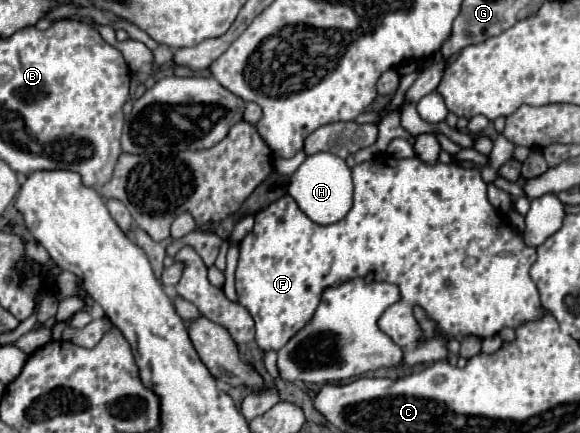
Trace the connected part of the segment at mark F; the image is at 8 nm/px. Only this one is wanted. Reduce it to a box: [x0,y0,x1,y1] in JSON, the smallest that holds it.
[236,157,542,365]

